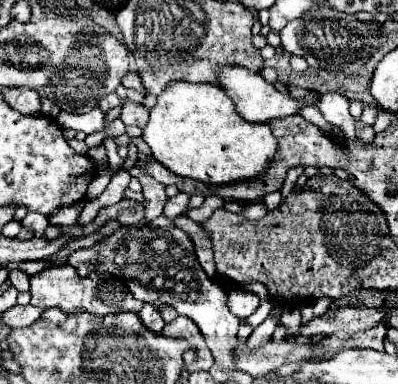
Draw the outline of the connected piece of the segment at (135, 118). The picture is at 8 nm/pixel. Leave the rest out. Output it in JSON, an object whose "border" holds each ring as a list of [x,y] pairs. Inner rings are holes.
{"border":[[[125,99],[123,101],[123,113],[121,113],[121,121],[125,125],[137,125],[137,127],[145,127],[147,119],[149,119],[149,109],[143,103],[135,103]]]}

